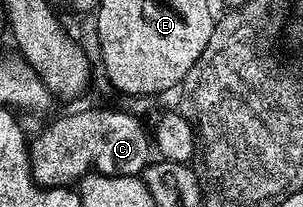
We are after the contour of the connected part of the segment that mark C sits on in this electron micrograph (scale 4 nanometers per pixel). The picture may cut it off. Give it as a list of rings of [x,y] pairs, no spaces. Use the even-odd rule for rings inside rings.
[[[92,108],[89,112],[76,112],[73,116],[64,116],[52,125],[41,127],[35,133],[30,144],[32,158],[32,176],[43,188],[62,188],[83,181],[91,172],[100,172],[104,176],[139,177],[148,167],[154,156],[154,144],[150,132],[136,116],[128,112],[119,112],[116,108]]]

